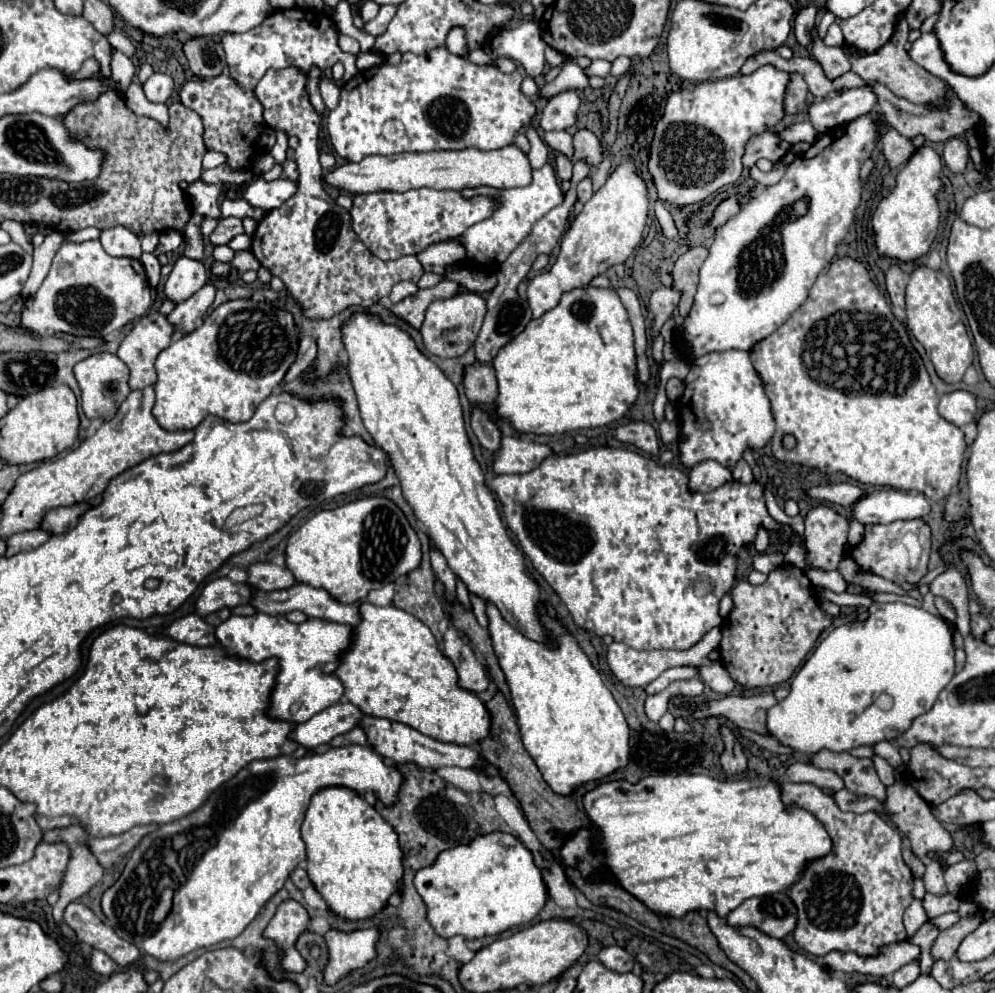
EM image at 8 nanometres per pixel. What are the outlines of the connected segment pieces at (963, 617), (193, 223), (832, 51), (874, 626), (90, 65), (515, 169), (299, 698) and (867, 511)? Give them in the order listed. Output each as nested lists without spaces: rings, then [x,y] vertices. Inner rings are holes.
[[[947,568],[943,574],[939,574],[931,584],[929,584],[929,592],[933,596],[941,596],[945,600],[951,602],[951,606],[955,608],[955,626],[961,632],[961,636],[969,636],[971,628],[969,628],[969,594],[967,594],[967,584],[963,580],[963,576],[955,570],[955,568]]]
[[[191,214],[189,224],[185,224],[185,250],[183,254],[195,260],[203,258],[203,234],[201,234],[201,222],[205,220],[205,216],[201,214]]]
[[[813,28],[811,50],[813,50],[815,60],[823,66],[825,74],[827,74],[831,80],[851,70],[851,66],[849,66],[849,58],[843,54],[843,50],[841,50],[839,46],[837,46],[837,48],[825,46],[825,44],[823,44],[823,40],[821,40],[821,38],[819,38],[819,34],[817,34],[817,28]]]
[[[873,602],[867,620],[831,630],[813,650],[801,670],[791,678],[789,696],[769,708],[767,734],[779,744],[805,754],[815,754],[821,748],[847,752],[857,746],[873,746],[881,740],[893,740],[911,726],[913,718],[925,714],[935,704],[939,692],[949,684],[955,674],[953,654],[953,622],[903,602]],[[877,694],[889,694],[893,706],[889,710],[877,708]]]
[[[90,58],[90,59],[87,59],[83,63],[83,65],[80,68],[79,72],[74,74],[72,76],[72,78],[74,78],[74,79],[88,78],[88,77],[91,77],[93,74],[95,74],[99,71],[100,71],[99,63],[95,59]]]
[[[515,146],[499,150],[447,150],[447,152],[423,152],[423,154],[393,154],[393,156],[365,156],[361,162],[347,162],[339,168],[329,170],[323,182],[341,188],[351,194],[369,192],[407,192],[411,188],[433,188],[433,190],[461,190],[467,186],[493,186],[493,188],[515,188],[531,182],[531,164],[527,154]]]
[[[257,612],[253,616],[231,614],[215,628],[215,638],[227,656],[245,658],[249,662],[263,662],[269,658],[279,660],[275,686],[269,696],[269,718],[285,720],[293,724],[307,722],[317,712],[337,704],[343,696],[343,684],[333,670],[339,664],[341,654],[351,642],[351,626],[309,618],[303,624],[293,624],[285,616],[269,616]]]
[[[873,490],[853,504],[853,520],[861,524],[889,524],[895,520],[913,520],[929,514],[929,500],[919,492]]]

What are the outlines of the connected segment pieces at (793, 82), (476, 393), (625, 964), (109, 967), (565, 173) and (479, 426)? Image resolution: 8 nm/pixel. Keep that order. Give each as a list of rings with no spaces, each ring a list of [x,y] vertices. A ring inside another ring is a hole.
[[[791,74],[789,86],[787,86],[787,96],[785,96],[785,112],[795,114],[799,106],[805,102],[807,92],[803,92],[803,76],[801,74]]]
[[[481,362],[465,366],[463,388],[465,388],[465,396],[471,402],[493,404],[497,398],[497,378],[493,366]]]
[[[609,946],[609,948],[603,948],[601,952],[599,952],[599,962],[605,966],[605,968],[609,968],[609,970],[613,970],[613,972],[631,972],[633,970],[633,966],[635,966],[635,960],[633,960],[633,956],[629,954],[629,952],[625,952],[623,948],[619,948],[619,946]]]
[[[93,950],[93,952],[91,952],[89,964],[91,964],[91,968],[93,968],[97,974],[101,974],[101,976],[111,976],[111,974],[119,968],[119,966],[117,966],[105,952],[101,952],[101,950]]]
[[[551,150],[551,158],[553,158],[553,164],[555,164],[555,172],[559,176],[559,180],[571,180],[571,160],[559,152],[559,150]]]
[[[479,408],[473,410],[473,416],[471,416],[471,428],[477,436],[477,440],[481,442],[483,448],[495,452],[499,450],[499,442],[501,442],[501,430],[497,428],[497,424]]]

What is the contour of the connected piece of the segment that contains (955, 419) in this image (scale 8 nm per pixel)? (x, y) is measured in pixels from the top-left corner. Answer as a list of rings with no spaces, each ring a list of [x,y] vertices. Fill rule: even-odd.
[[[965,390],[947,392],[939,400],[939,414],[955,426],[973,422],[975,412],[977,412],[977,404],[975,404],[975,396],[971,392],[965,392]]]

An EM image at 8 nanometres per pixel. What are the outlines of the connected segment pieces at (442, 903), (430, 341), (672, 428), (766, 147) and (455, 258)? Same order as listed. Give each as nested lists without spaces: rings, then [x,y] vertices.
[[[499,830],[489,832],[485,836],[477,836],[477,840],[471,840],[469,844],[459,844],[457,848],[441,852],[429,868],[417,870],[413,884],[427,906],[429,924],[441,938],[453,938],[457,934],[467,940],[497,936],[509,928],[531,922],[541,912],[547,900],[543,872],[533,860],[533,852],[525,848],[525,844],[513,834]]]
[[[459,292],[453,298],[431,302],[425,312],[423,326],[419,328],[421,338],[423,338],[423,346],[431,354],[441,356],[441,358],[455,358],[455,356],[465,354],[473,346],[473,342],[481,330],[481,322],[485,318],[485,312],[487,312],[485,300],[473,292]]]
[[[663,420],[663,422],[659,424],[659,436],[661,436],[661,442],[663,442],[663,444],[675,442],[677,436],[679,436],[679,424]]]
[[[763,132],[753,136],[753,140],[749,140],[749,144],[745,146],[745,156],[743,156],[743,166],[751,168],[759,158],[767,158],[771,162],[781,160],[787,150],[789,150],[789,142],[779,140],[773,132]]]
[[[459,242],[431,244],[429,248],[425,248],[425,252],[417,254],[417,260],[421,262],[425,272],[445,274],[449,268],[453,268],[461,260],[465,260],[465,250]]]

